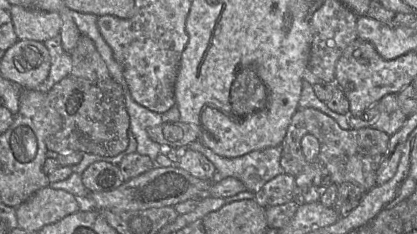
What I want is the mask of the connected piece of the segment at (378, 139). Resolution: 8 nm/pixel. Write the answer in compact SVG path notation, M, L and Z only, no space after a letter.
M298 108L282 142L280 157L284 173L294 177L300 174L307 164L301 147L305 134L312 134L319 141L320 150L314 163L323 175L323 189L330 183L339 185L344 182L357 184L366 192L377 186L376 174L388 149L388 134L371 127L344 130L333 118L320 110Z

